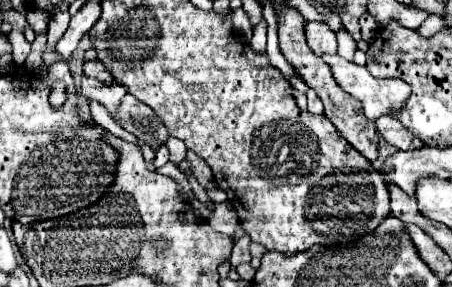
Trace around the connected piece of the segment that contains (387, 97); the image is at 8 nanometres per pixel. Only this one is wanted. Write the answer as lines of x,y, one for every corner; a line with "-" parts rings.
324,54
322,60
330,66
334,80
364,106
364,114
376,120
388,114
392,108
400,108
410,94
410,86
398,78
380,80
374,78
366,66
344,60
338,54

